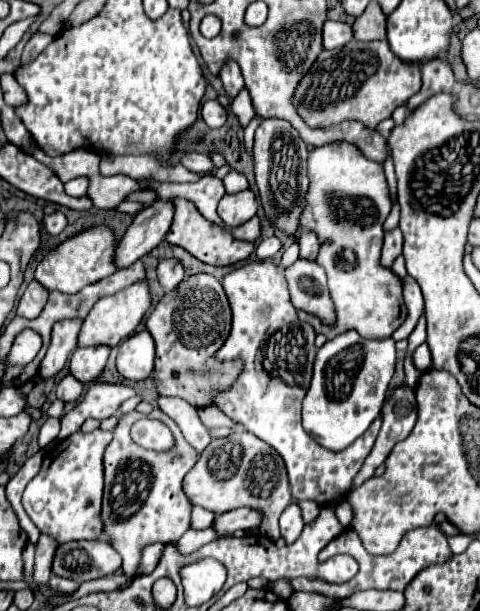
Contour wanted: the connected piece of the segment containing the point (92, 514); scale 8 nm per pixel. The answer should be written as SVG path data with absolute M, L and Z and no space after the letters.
M101 428L93 432L79 430L45 454L39 474L27 484L23 494L23 508L41 534L55 538L57 542L101 538L103 524L99 514L103 496L103 454L111 440L111 432Z

